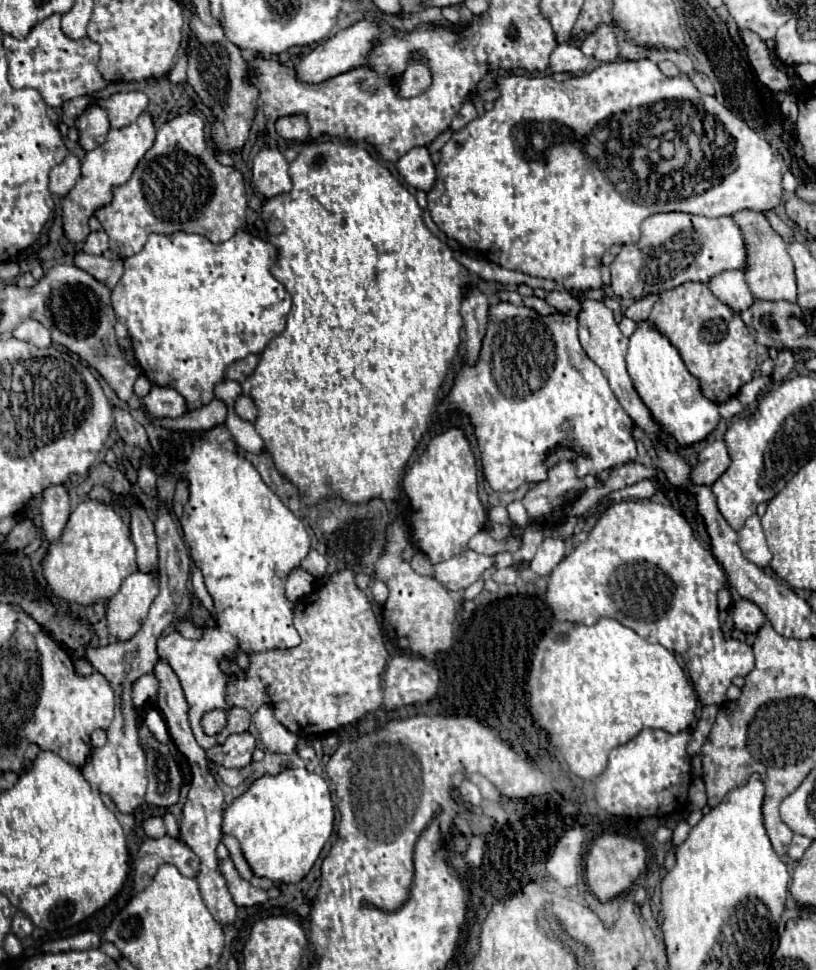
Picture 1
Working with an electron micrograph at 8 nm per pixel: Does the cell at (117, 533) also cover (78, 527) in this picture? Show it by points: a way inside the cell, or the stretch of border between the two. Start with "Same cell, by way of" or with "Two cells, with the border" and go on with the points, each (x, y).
Same cell, by way of (114, 532)

